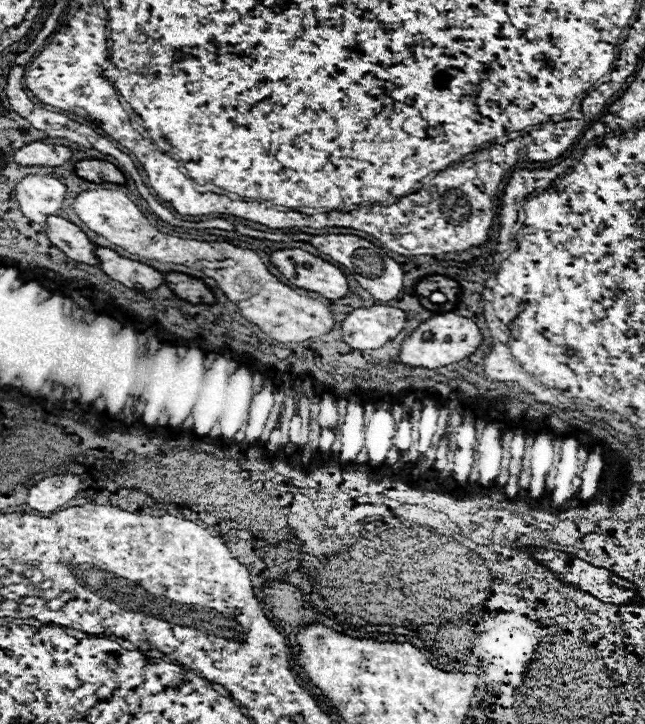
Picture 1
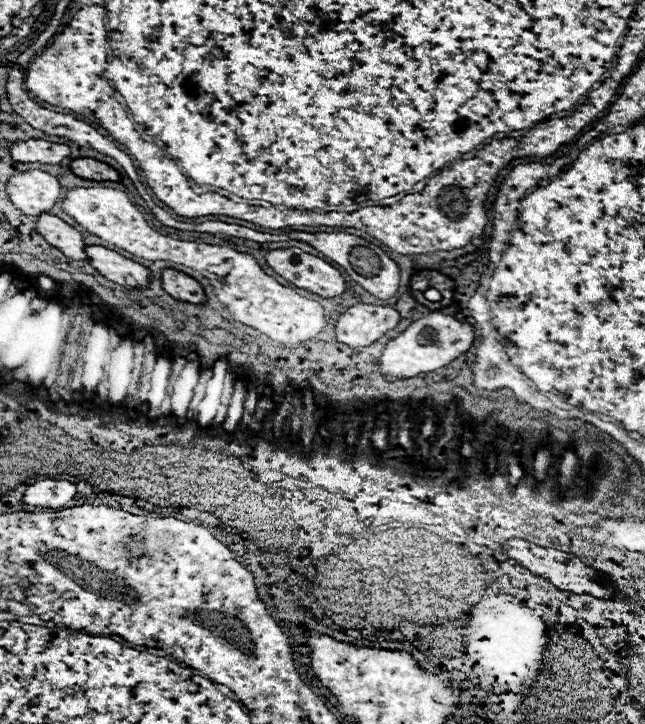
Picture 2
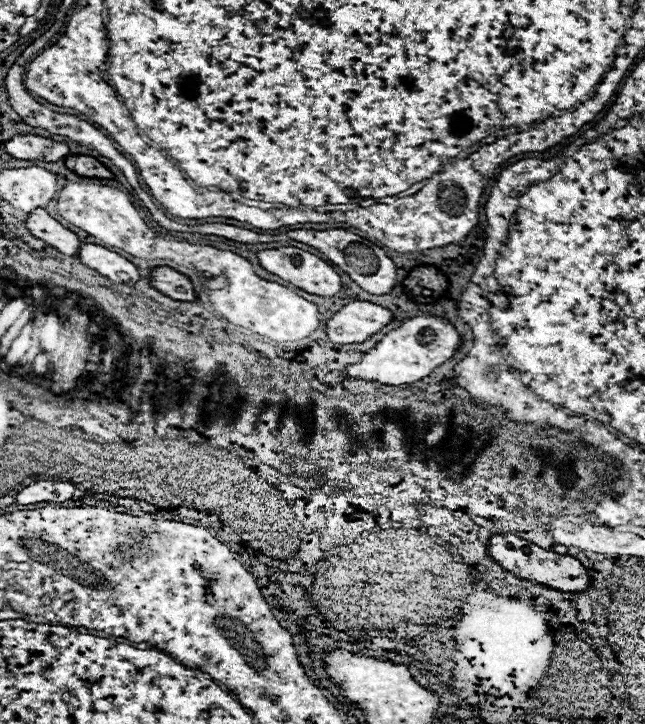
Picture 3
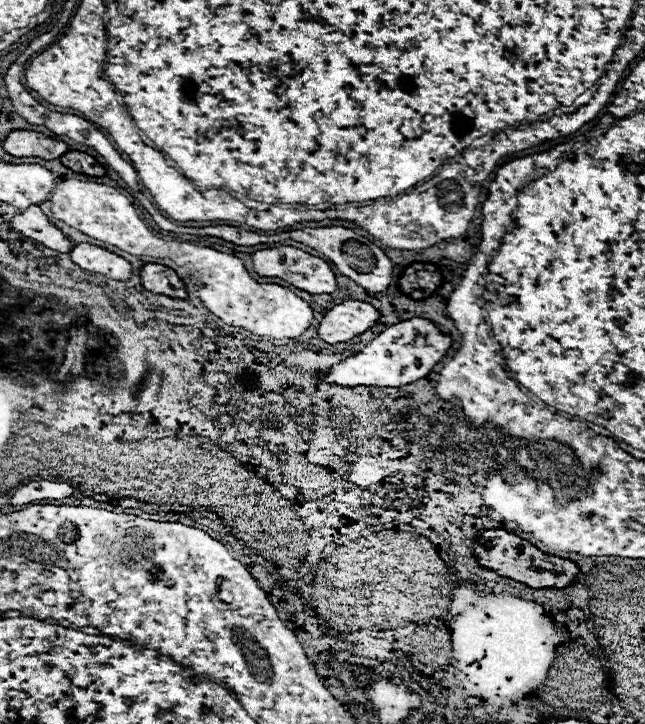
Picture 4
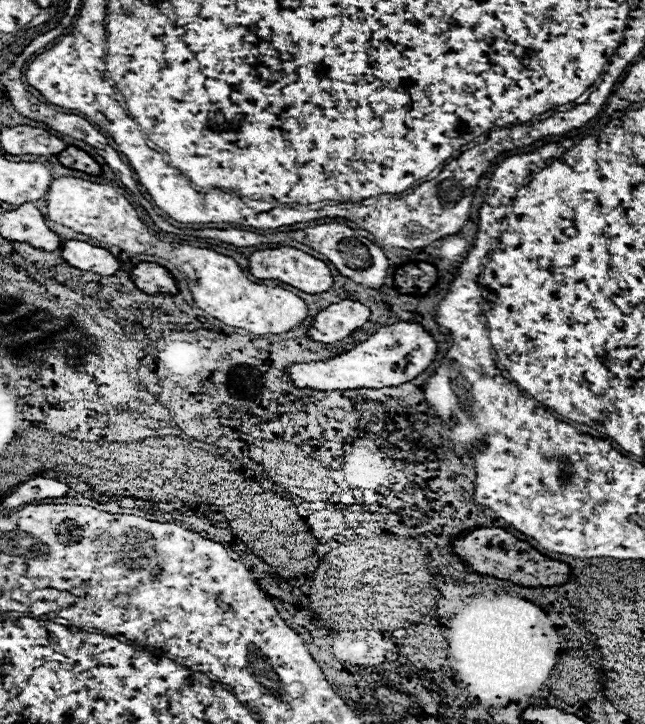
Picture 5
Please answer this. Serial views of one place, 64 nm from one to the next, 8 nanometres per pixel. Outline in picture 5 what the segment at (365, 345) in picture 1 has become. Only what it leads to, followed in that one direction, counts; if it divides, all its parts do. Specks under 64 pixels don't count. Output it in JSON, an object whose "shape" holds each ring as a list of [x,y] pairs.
{"shape":[[[342,300],[338,304],[324,308],[314,318],[312,328],[308,330],[308,338],[324,344],[334,344],[350,336],[354,330],[362,328],[368,320],[370,320],[368,306],[354,300]]]}

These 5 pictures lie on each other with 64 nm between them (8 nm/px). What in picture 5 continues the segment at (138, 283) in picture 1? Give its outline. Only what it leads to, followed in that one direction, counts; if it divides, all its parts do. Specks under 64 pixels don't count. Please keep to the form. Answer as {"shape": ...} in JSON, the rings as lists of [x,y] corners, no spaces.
{"shape":[[[64,240],[62,258],[78,270],[88,270],[100,276],[114,276],[122,268],[122,262],[108,250],[82,240]]]}

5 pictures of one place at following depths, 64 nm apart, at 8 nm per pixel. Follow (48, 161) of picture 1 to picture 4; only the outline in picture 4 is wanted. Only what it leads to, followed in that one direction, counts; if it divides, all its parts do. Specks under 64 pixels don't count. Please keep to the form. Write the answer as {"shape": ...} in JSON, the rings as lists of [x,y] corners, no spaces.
{"shape":[[[14,130],[4,140],[4,150],[14,158],[42,158],[42,160],[56,160],[68,152],[66,142],[52,140],[40,132],[30,130]]]}

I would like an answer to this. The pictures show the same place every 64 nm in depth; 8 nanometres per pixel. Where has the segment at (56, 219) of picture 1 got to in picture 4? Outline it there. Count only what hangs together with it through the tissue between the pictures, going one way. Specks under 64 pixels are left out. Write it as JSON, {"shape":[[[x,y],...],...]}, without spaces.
{"shape":[[[30,206],[22,214],[12,218],[12,230],[24,234],[30,240],[36,240],[52,250],[58,252],[70,252],[74,242],[54,224],[50,224],[48,216],[40,210],[40,206]]]}

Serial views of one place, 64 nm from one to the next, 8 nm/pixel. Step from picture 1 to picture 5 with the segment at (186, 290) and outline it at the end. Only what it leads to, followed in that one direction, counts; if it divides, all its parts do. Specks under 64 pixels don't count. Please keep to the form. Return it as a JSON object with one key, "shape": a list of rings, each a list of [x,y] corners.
{"shape":[[[140,262],[130,274],[134,284],[146,294],[176,294],[178,292],[174,276],[166,268],[154,262]]]}

